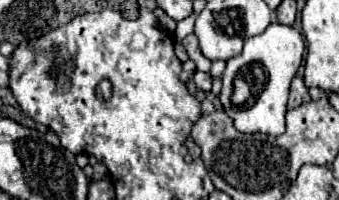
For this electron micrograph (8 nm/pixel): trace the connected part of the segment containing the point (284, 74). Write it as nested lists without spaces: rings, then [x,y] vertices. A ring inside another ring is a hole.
[[[270,24],[266,28],[264,34],[258,34],[254,38],[248,38],[244,42],[244,50],[240,56],[232,58],[226,62],[226,70],[222,76],[222,92],[220,92],[220,102],[224,106],[224,112],[232,118],[234,126],[238,128],[238,132],[246,132],[246,134],[270,134],[270,136],[280,136],[286,128],[284,128],[284,116],[286,116],[286,102],[288,102],[288,88],[292,78],[296,76],[296,70],[300,68],[304,58],[304,40],[300,36],[298,30],[294,30],[292,26],[284,26],[284,24]],[[258,62],[264,66],[266,72],[266,86],[264,90],[256,96],[252,106],[236,106],[232,104],[232,88],[234,88],[234,78],[238,76],[238,72],[252,64]]]

